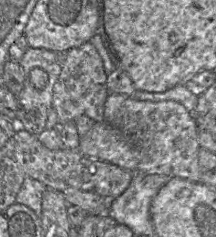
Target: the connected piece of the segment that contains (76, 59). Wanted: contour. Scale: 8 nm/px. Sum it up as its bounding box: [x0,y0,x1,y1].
[52,42,109,126]

